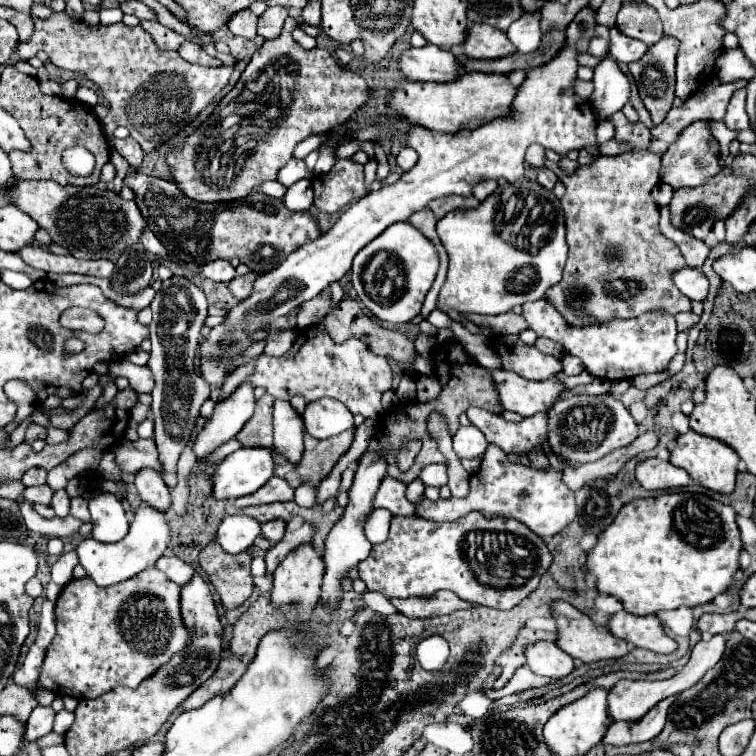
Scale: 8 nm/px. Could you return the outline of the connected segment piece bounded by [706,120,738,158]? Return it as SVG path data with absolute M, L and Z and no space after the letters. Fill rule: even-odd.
M706 120L706 126L708 126L708 130L712 132L712 136L720 142L722 154L724 154L724 158L726 158L726 156L728 156L728 144L738 136L738 132L728 130L728 128L724 126L724 122L716 122L716 120Z

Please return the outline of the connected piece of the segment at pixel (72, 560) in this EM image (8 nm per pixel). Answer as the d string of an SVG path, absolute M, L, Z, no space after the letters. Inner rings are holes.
M64 552L58 562L52 566L52 582L56 582L58 586L64 586L66 582L72 580L72 570L78 564L78 556L76 552Z

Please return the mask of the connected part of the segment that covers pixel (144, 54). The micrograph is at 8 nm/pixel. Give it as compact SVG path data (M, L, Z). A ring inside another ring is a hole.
M54 12L44 20L34 18L34 24L32 36L16 48L20 58L30 60L42 50L54 66L80 72L94 82L110 108L108 116L102 120L106 138L112 142L116 126L126 126L144 152L152 152L194 120L228 84L232 74L232 66L190 66L178 52L160 50L142 26L130 28L122 22L112 26L88 26L84 20L72 18L66 12Z

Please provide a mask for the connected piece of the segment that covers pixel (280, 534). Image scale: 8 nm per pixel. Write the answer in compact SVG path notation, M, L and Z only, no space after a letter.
M270 520L270 522L262 524L262 536L266 536L270 540L270 544L280 542L284 538L284 530L286 530L284 520Z

